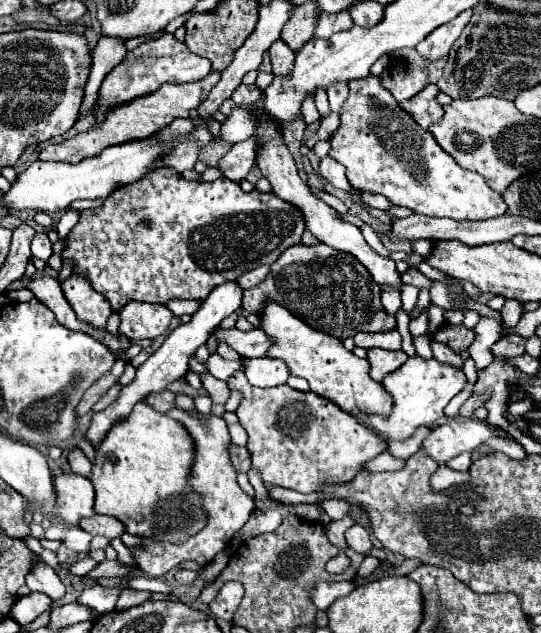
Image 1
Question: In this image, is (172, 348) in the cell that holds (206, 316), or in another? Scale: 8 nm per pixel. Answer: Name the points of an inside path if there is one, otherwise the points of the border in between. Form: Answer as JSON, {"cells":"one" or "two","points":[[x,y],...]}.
{"cells":"one","points":[[190,333]]}

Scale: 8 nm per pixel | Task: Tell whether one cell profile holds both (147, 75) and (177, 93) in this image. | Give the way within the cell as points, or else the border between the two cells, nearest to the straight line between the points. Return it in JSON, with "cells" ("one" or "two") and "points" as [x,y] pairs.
{"cells":"two","points":[[106,111],[112,106],[119,106],[134,100],[134,98],[151,94],[159,90],[165,83],[183,84],[198,82],[206,78],[212,71]]}

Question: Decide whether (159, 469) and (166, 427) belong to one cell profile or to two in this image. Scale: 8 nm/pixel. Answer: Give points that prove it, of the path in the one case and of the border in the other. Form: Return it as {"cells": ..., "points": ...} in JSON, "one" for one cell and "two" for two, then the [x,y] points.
{"cells":"one","points":[[162,448]]}

